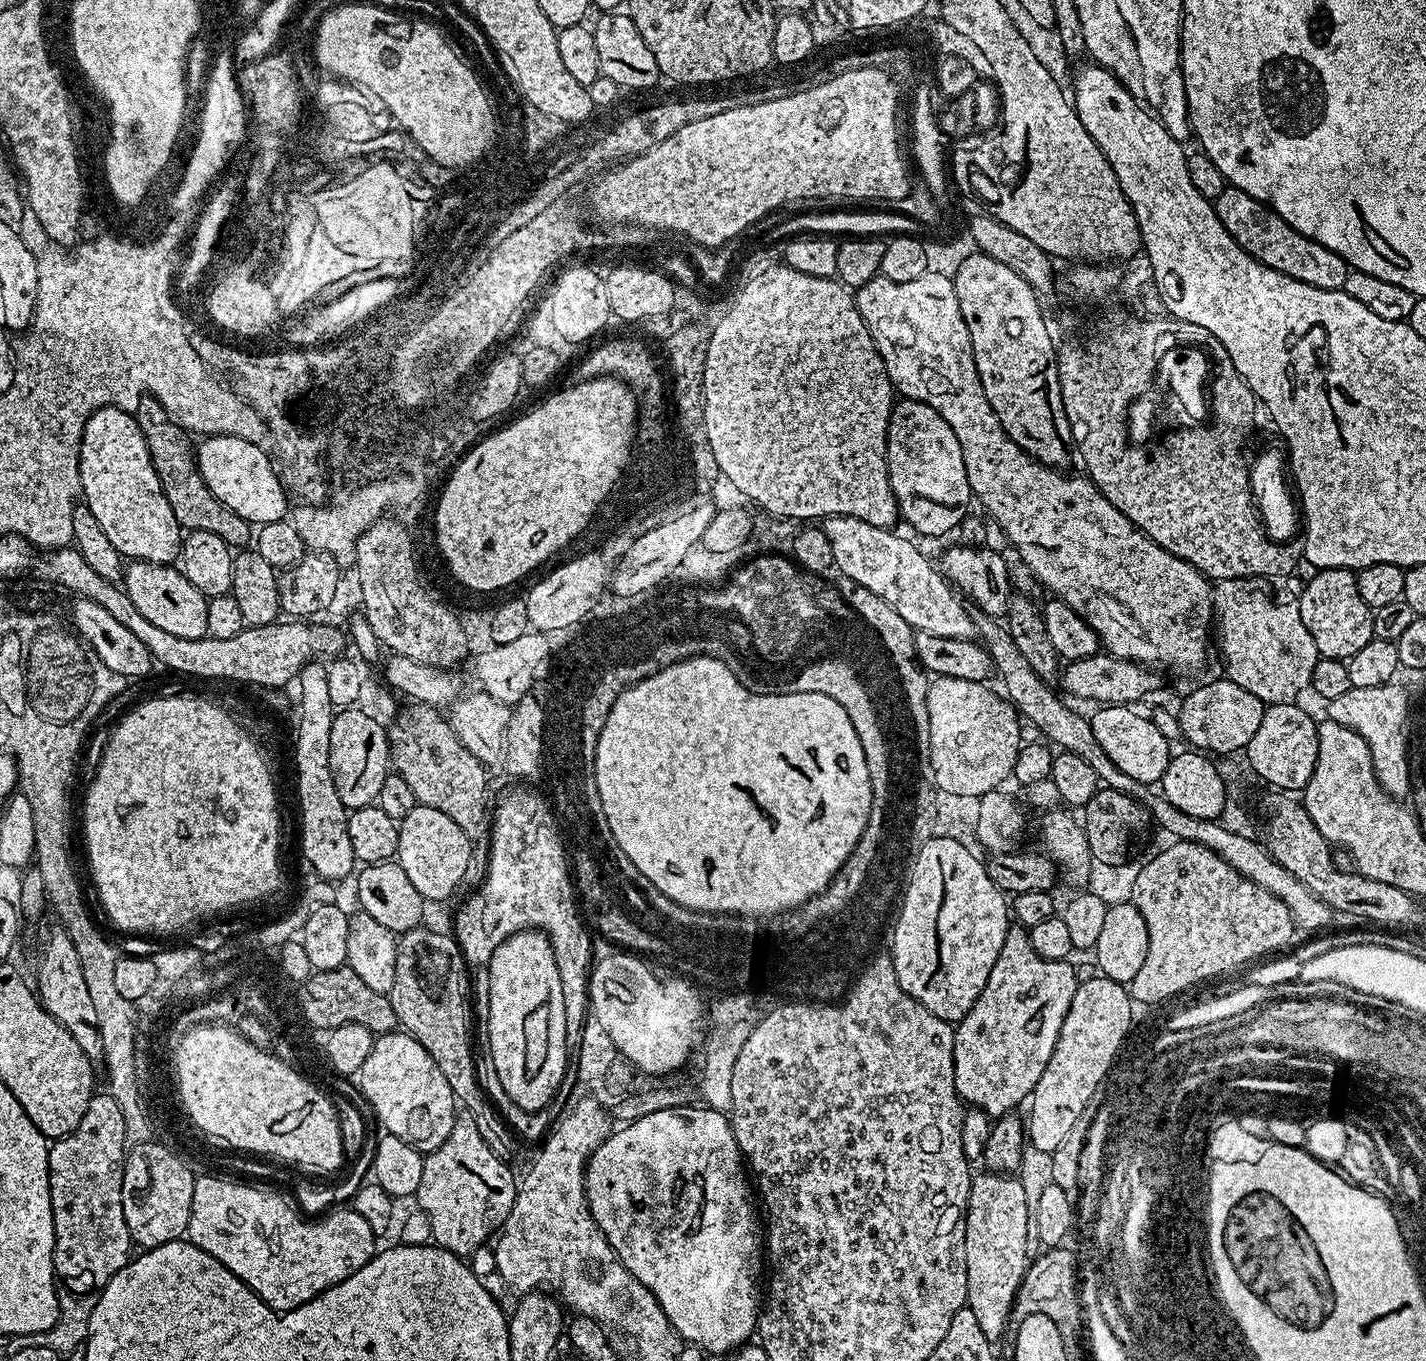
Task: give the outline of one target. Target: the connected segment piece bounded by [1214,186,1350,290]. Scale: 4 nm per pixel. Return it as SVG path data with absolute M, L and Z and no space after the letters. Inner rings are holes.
M1226 186L1222 194L1214 202L1214 207L1222 226L1258 262L1270 266L1270 270L1278 270L1298 282L1306 282L1310 286L1318 286L1322 290L1343 289L1350 271L1348 263L1334 250L1326 250L1318 242L1306 238L1294 226L1290 226L1269 205L1255 200L1246 190L1238 190Z

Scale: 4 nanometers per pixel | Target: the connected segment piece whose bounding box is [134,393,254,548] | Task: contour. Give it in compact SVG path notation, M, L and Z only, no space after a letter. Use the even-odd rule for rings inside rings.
M145 393L139 399L134 415L139 424L139 429L142 430L144 436L147 438L147 448L150 450L151 464L158 474L163 493L166 494L166 500L170 503L170 508L174 511L175 520L179 522L181 529L188 532L195 531L216 534L231 548L247 547L254 536L252 526L247 520L241 520L240 516L230 510L224 503L219 502L218 498L214 497L213 491L206 486L205 479L201 476L200 467L196 463L194 446L190 444L189 438L191 439L191 437L183 425L177 424L171 413L165 410L164 404L151 393Z

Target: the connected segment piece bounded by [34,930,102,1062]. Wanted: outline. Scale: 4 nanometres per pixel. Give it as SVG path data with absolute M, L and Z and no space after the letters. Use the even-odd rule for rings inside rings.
M56 930L45 942L44 949L40 952L40 965L36 968L34 988L40 1003L68 1031L74 1042L82 1046L89 1060L99 1061L102 1056L102 1034L98 1030L98 1013L94 1011L94 1001L90 999L90 993L86 990L86 978L82 978L82 966L78 962L74 942L70 942L63 930Z

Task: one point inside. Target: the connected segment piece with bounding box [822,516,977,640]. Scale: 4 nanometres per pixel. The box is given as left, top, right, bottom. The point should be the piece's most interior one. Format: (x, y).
(888, 564)

